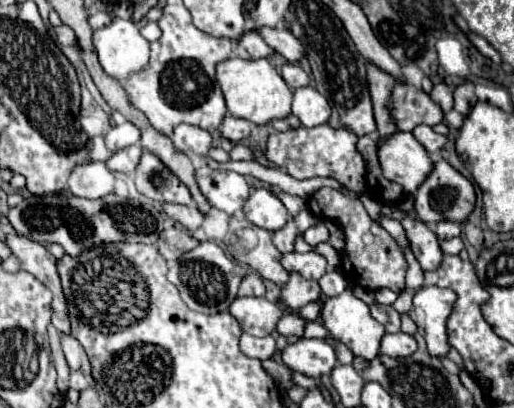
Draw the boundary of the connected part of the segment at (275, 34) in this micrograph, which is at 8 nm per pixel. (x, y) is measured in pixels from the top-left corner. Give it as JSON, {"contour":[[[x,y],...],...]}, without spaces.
{"contour":[[[262,27],[258,29],[258,33],[276,53],[284,55],[290,63],[296,63],[304,55],[302,43],[286,27]]]}

